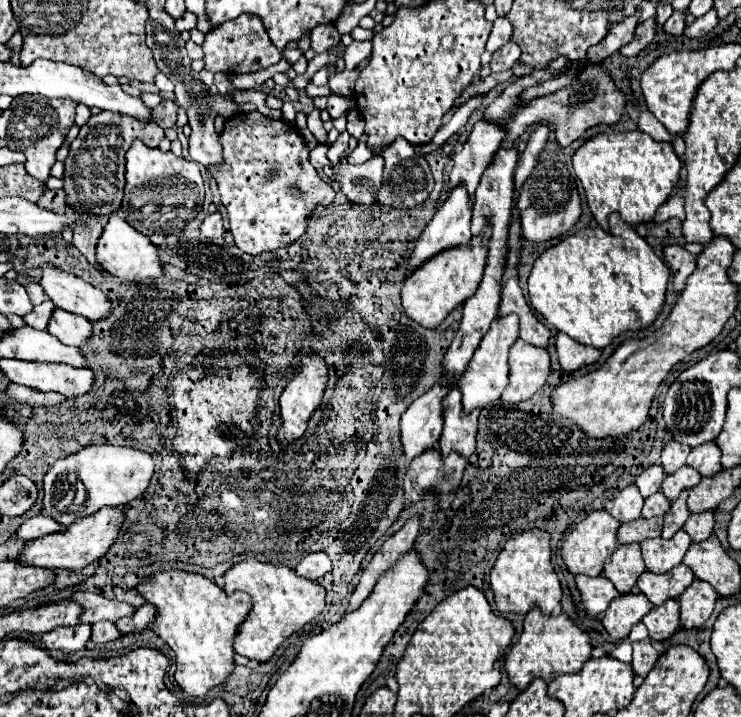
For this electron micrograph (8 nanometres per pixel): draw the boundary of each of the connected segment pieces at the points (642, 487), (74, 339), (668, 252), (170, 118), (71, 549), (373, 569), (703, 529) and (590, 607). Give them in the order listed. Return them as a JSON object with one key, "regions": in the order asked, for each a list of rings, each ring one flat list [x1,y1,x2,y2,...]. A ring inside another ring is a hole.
{"regions":[[[652,464,636,478,636,486,638,486,640,494,644,498,648,498,648,496,652,496,654,492,660,490,662,478,664,478,664,468,660,464]],[[56,308,52,312,52,318,48,322,48,332,56,336,62,344,68,346,80,346,84,340,90,338,90,322,78,314,70,314,62,308]],[[666,246,664,248,664,258,666,258,668,268,672,270,672,286,674,286,674,290,682,292,686,278,696,268,696,256,686,252,682,246]],[[162,100,154,110,152,110,152,118,156,120,156,124,160,128,174,128,176,126,176,104,174,100]],[[122,506,120,508,102,508,86,518,78,518,66,530,52,532,38,540,26,542,26,548,16,558,20,564,26,564,26,566,38,566,38,568,50,568,50,570,60,570,60,568,80,570,80,568,88,566,90,562,102,558,108,552,108,548,112,546,112,542,118,536,122,522,124,522]],[[410,518,408,524,402,530,398,530,394,536,390,536,382,544,382,548,374,554,368,568,362,572,360,582,358,582,358,586,356,586,356,590,354,590,352,598,350,598,350,604,346,608,346,614,356,610,372,594,372,590,374,590,376,582,380,580,380,576,384,576,384,572,388,568,392,568,400,558,404,558,410,552,412,542,414,542,414,538,418,534,418,524,420,524,418,518]],[[702,512,690,514,690,518,684,524,684,530,690,534,692,542,700,542,712,534,712,526,714,526,714,512]],[[578,574,576,584,578,584,580,596,584,600,584,606,592,616,602,616,604,610,608,608,610,600,618,596,614,584,604,574,594,576,594,578]]]}

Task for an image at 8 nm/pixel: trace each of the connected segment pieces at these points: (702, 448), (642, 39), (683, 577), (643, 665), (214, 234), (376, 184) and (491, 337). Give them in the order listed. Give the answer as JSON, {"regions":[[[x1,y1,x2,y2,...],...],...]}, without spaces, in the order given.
{"regions":[[[704,442,690,450,688,464,692,468,696,468,702,476,714,476,716,472,722,470,720,448,716,446,716,442]],[[648,18,646,22,638,24,632,42,628,42,626,46,622,46,620,54,622,56,636,56,642,48,646,48,654,40,654,32,656,32,656,20,654,18]],[[678,564,678,568,672,568,666,574,654,574,650,570,644,570,638,578,640,592,654,604,662,604,668,598,678,598,688,584,692,584,694,574,684,564]],[[646,638,646,640,640,640,640,642,634,642,634,654,632,654,632,668,634,668,634,674,638,676,646,676,654,662,658,660,660,652,652,646,652,640]],[[214,212,214,214,206,216,204,222,202,222,202,226,200,226,200,230,202,230,202,234,204,234,206,238,220,238,220,236,224,234,220,212]],[[374,156,364,164,340,162,332,166,332,172,340,190,352,204,372,206,376,204,376,194,382,188,382,168,382,156]],[[510,314,506,318,496,318,490,326,490,330,484,334,480,346,476,348,462,382,458,382,458,388,462,392,462,408,464,412,482,410,494,402,500,400,504,388,508,386,508,350,518,338,518,316]]]}

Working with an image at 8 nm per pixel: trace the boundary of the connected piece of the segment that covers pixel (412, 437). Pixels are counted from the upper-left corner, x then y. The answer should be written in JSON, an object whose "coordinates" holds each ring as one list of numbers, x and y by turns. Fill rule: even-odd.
{"coordinates":[[436,382,430,392,416,398,402,414,400,444,406,464,410,464,426,450,436,448,442,434,442,398,446,394,446,388]]}

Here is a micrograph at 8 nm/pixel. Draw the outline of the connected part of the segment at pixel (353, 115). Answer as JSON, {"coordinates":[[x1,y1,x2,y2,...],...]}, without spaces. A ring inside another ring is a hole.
{"coordinates":[[352,110,346,117,346,128,348,128,348,132,350,132,354,138,360,138,362,132,364,132,364,120,360,117,360,112,358,110]]}

